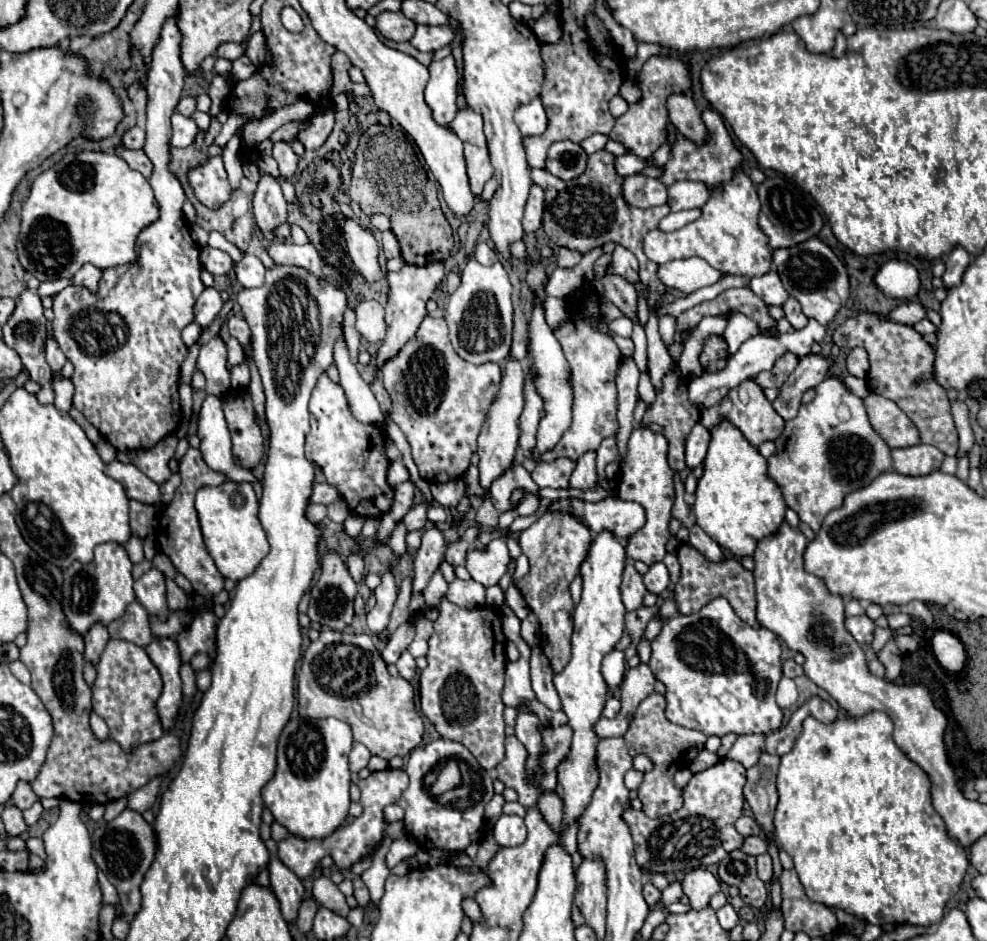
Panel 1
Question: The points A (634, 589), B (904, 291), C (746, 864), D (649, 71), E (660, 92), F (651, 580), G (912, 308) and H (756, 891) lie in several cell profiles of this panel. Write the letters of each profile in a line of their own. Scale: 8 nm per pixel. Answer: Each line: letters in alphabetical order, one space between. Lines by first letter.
A
B
C H
D E
F
G

